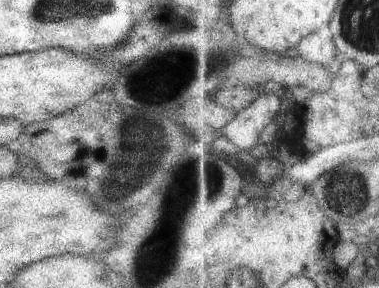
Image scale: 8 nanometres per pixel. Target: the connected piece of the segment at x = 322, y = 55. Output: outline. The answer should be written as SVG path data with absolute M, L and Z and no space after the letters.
M327 25L327 27L316 31L315 35L303 38L295 47L294 53L307 61L328 66L333 61L333 57L337 55L335 51L336 45L329 25Z

